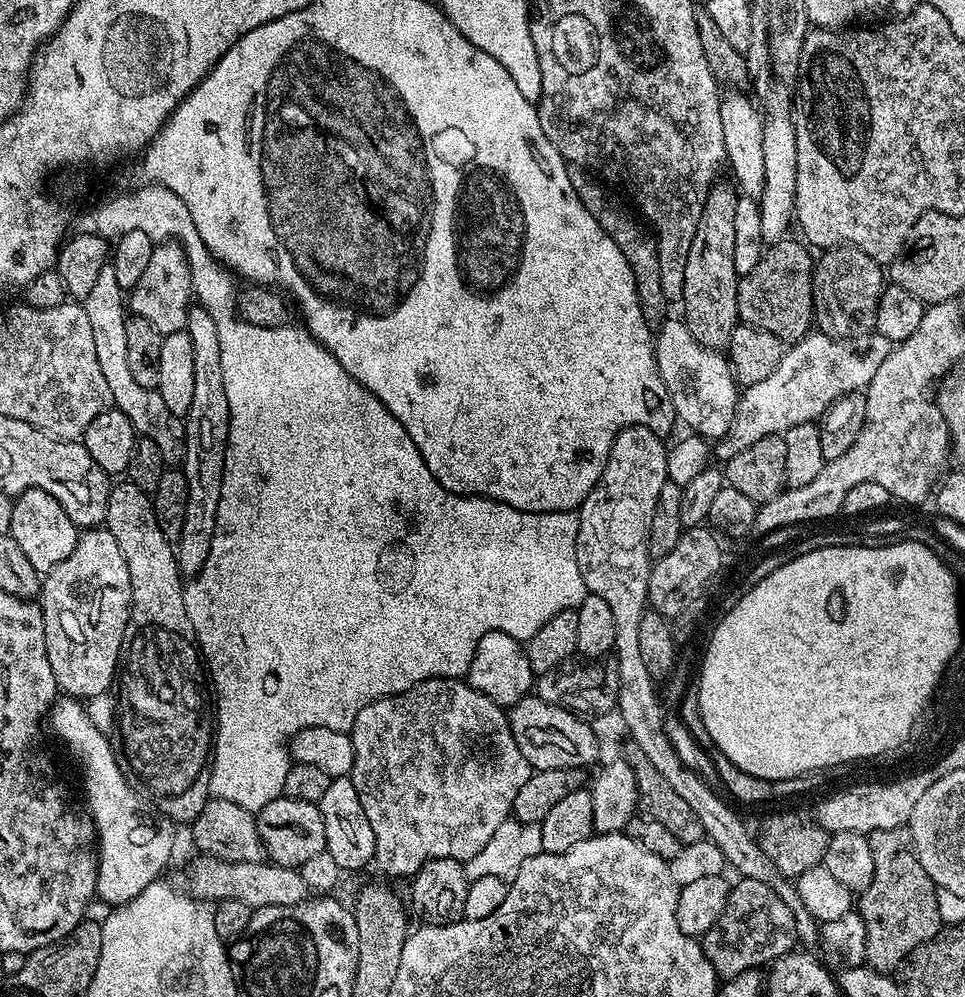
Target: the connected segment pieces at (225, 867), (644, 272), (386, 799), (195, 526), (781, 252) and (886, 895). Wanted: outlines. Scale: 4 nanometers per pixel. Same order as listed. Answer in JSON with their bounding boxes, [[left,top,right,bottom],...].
[[187,855,310,909],[568,166,670,330],[350,676,533,878],[174,307,230,578],[737,238,814,346],[858,827,941,974]]

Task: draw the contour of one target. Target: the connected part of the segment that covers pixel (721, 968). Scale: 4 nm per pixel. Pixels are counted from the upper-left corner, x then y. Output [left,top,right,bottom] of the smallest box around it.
[702,879,797,981]

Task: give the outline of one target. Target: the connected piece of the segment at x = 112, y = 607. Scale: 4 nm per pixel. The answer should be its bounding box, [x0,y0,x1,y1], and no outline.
[38,526,132,698]

